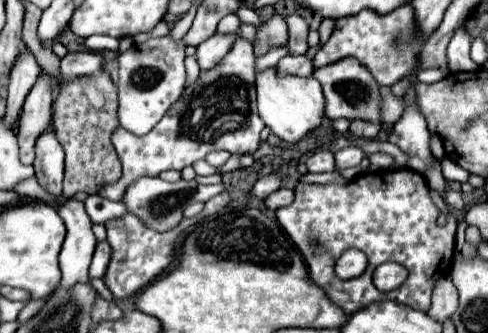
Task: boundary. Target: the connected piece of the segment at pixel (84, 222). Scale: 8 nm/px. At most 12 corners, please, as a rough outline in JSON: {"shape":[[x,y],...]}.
{"shape":[[64,201],[58,215],[66,225],[60,251],[68,289],[88,283],[96,247],[92,221],[80,201]]}

